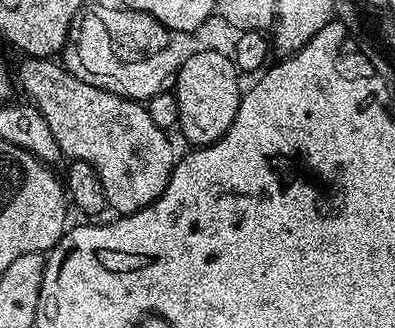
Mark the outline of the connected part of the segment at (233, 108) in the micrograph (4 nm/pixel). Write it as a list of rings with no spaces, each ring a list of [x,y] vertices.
[[[218,49],[199,51],[195,55],[191,55],[191,59],[187,59],[187,63],[183,63],[183,67],[177,72],[175,82],[175,92],[179,103],[177,123],[179,133],[182,133],[190,141],[190,146],[200,147],[215,144],[229,130],[231,123],[235,123],[235,115],[241,106],[241,94],[243,92],[243,84],[241,85],[240,79],[242,80],[237,66],[233,63],[232,56],[228,53],[220,53]]]

